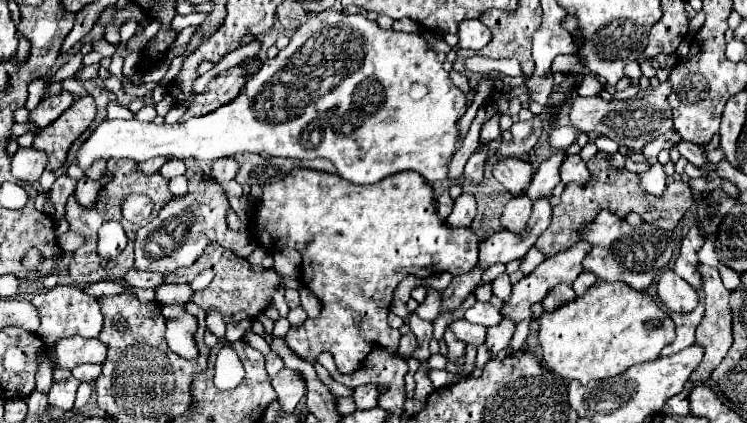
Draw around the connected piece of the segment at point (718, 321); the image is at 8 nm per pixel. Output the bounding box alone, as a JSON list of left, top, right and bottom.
[689,263,731,385]

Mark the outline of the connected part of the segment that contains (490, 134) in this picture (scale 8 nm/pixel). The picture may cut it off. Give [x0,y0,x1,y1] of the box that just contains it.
[481,113,501,143]

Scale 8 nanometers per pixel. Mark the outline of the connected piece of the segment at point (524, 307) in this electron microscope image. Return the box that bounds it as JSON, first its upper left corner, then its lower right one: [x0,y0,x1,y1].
[501,243,591,323]

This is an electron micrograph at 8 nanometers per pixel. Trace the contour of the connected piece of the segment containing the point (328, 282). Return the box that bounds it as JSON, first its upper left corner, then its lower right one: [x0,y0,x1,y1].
[255,169,479,373]

